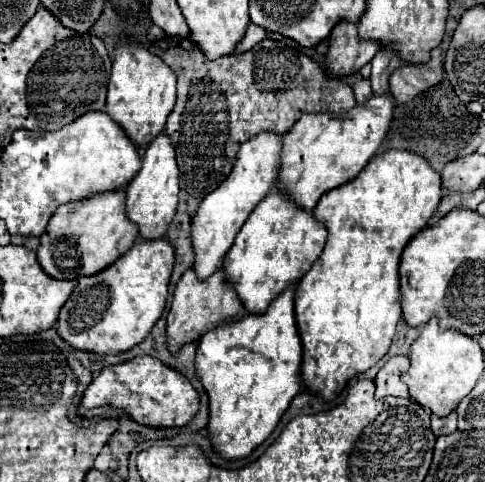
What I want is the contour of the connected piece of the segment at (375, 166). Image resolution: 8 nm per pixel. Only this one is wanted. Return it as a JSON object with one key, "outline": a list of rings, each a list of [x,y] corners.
{"outline":[[[388,150],[384,154],[374,156],[364,170],[350,182],[332,188],[330,192],[322,194],[322,198],[318,200],[316,208],[314,208],[314,216],[326,224],[328,228],[328,240],[326,246],[322,250],[322,254],[318,256],[318,260],[312,264],[312,268],[308,270],[308,274],[304,274],[304,278],[296,284],[296,298],[294,298],[294,314],[296,314],[296,324],[298,324],[298,332],[302,338],[302,348],[304,348],[304,356],[302,356],[302,380],[304,386],[310,392],[320,392],[320,396],[324,400],[332,400],[344,386],[346,382],[356,376],[366,372],[368,368],[372,368],[390,348],[392,336],[396,334],[396,326],[398,320],[402,318],[402,308],[400,308],[400,276],[398,276],[398,264],[400,264],[400,254],[404,250],[404,246],[412,240],[412,236],[416,236],[430,220],[430,216],[436,212],[438,204],[442,200],[442,176],[430,166],[430,162],[426,158],[422,158],[420,154],[408,152],[408,150]]]}

